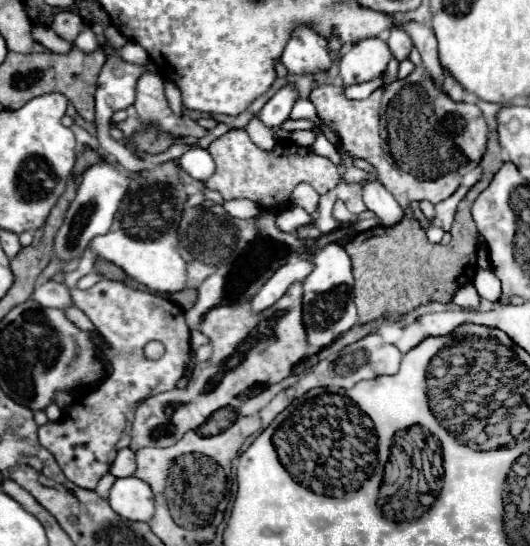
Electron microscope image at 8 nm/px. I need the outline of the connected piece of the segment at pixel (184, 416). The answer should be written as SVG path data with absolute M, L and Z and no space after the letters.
M294 283L278 303L262 313L254 313L250 301L218 305L204 315L200 331L212 341L212 357L196 363L184 389L152 395L138 405L132 425L132 451L140 447L174 445L186 431L198 429L216 409L230 405L230 401L248 387L256 383L280 383L298 363L308 359L308 339L302 321L302 285Z

